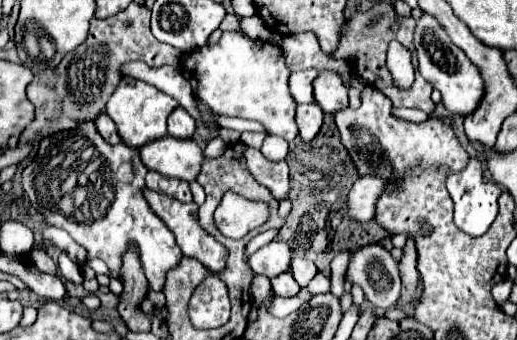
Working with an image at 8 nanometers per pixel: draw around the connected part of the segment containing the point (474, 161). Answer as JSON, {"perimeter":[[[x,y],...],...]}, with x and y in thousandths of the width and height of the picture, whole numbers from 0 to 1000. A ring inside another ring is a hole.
{"perimeter":[[[911,456],[903,497],[892,503],[888,515],[884,509],[868,515],[868,532],[865,532],[865,556],[868,556],[872,585],[880,597],[880,662],[911,697],[930,697],[938,685],[938,674],[946,674],[946,662],[957,650],[961,615],[965,615],[965,579],[969,579],[965,544],[930,532],[934,500],[926,462],[932,465],[934,456]]]}

